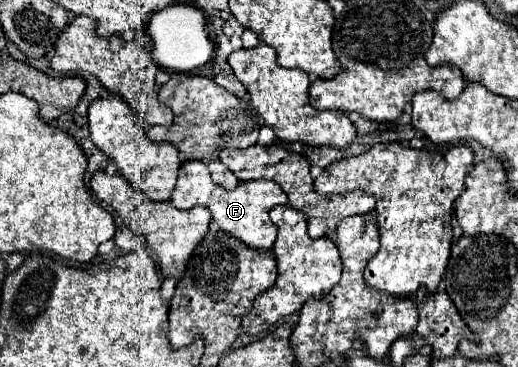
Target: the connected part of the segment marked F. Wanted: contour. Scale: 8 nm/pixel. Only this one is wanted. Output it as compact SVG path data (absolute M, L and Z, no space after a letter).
M183 161L177 177L175 191L171 195L171 205L175 205L181 211L193 209L195 205L203 205L211 211L213 223L219 231L229 233L231 237L243 241L247 247L255 251L267 251L273 247L273 241L277 237L277 227L269 219L269 211L277 205L287 205L287 195L283 189L267 179L259 181L245 181L239 183L235 191L225 191L219 185L211 181L211 175L201 161Z

